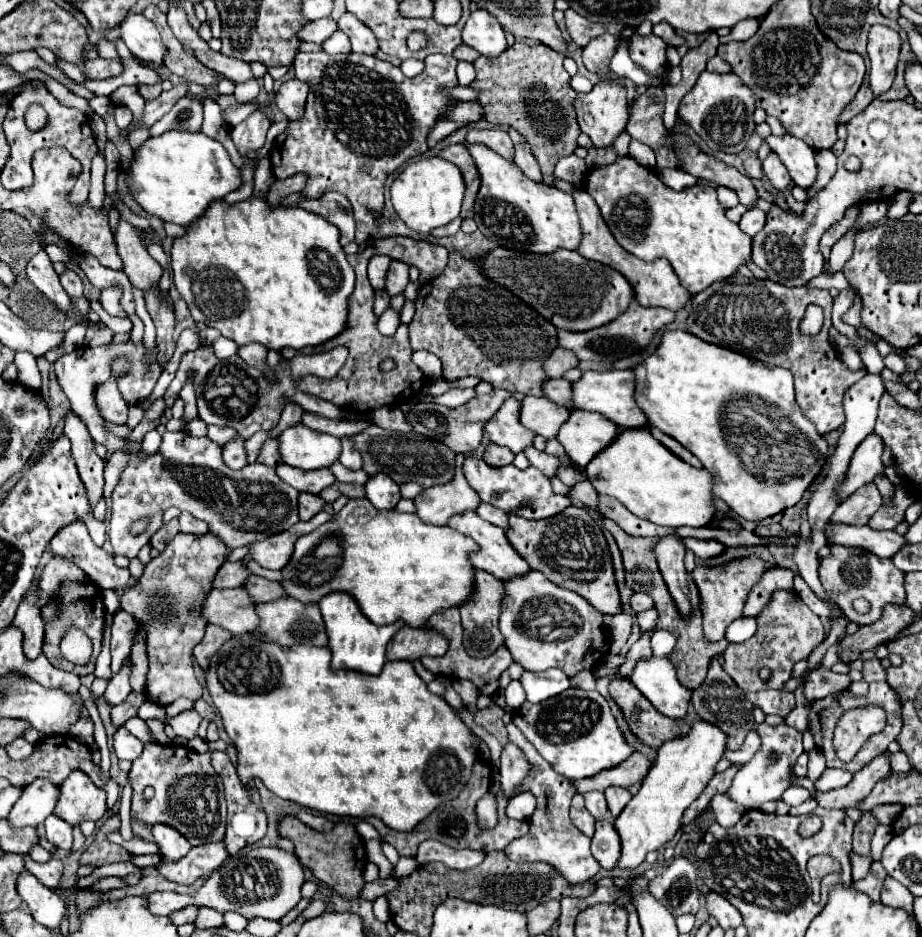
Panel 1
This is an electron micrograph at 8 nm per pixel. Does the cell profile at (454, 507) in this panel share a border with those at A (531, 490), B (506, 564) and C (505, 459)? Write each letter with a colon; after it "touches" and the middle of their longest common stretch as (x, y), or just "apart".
A: touches (468, 482)
B: touches (460, 515)
C: apart

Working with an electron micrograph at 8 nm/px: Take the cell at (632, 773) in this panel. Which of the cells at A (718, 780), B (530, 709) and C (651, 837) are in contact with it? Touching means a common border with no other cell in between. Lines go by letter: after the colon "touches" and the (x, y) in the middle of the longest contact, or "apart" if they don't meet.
A: apart
B: touches (603, 769)
C: touches (646, 774)

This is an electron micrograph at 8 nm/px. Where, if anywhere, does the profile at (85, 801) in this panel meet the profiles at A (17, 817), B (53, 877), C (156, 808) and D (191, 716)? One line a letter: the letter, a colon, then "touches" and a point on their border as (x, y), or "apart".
A: touches (57, 799)
B: apart
C: apart
D: apart

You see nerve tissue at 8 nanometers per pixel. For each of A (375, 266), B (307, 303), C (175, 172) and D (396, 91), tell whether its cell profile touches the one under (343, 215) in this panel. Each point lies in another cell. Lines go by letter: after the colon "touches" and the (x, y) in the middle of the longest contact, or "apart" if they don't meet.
A: apart
B: touches (325, 220)
C: apart
D: touches (346, 199)

